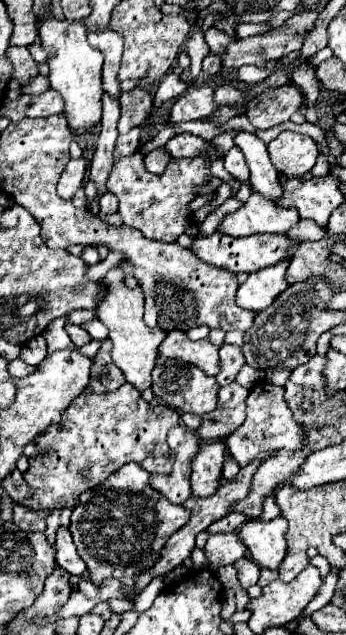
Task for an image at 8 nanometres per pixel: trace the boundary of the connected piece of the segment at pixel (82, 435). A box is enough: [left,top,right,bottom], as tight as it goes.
[22,384,180,512]

